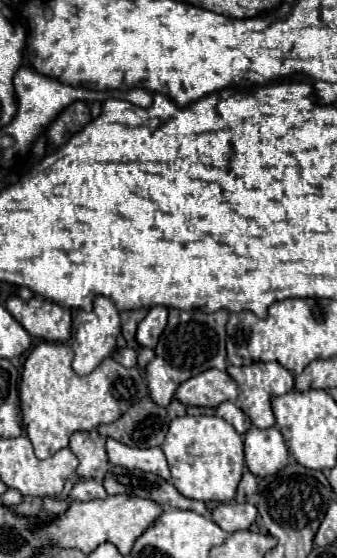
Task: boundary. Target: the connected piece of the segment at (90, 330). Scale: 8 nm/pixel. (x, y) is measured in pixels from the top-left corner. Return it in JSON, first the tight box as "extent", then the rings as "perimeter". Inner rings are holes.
{"extent":[73,297,121,375],"perimeter":[[[99,297],[93,301],[93,309],[91,311],[79,311],[77,313],[77,321],[75,321],[75,337],[73,337],[73,351],[75,351],[75,359],[73,359],[73,371],[77,375],[89,375],[105,357],[109,357],[115,349],[115,339],[121,333],[121,319],[119,319],[119,311],[115,309],[115,305],[105,299]]]}

